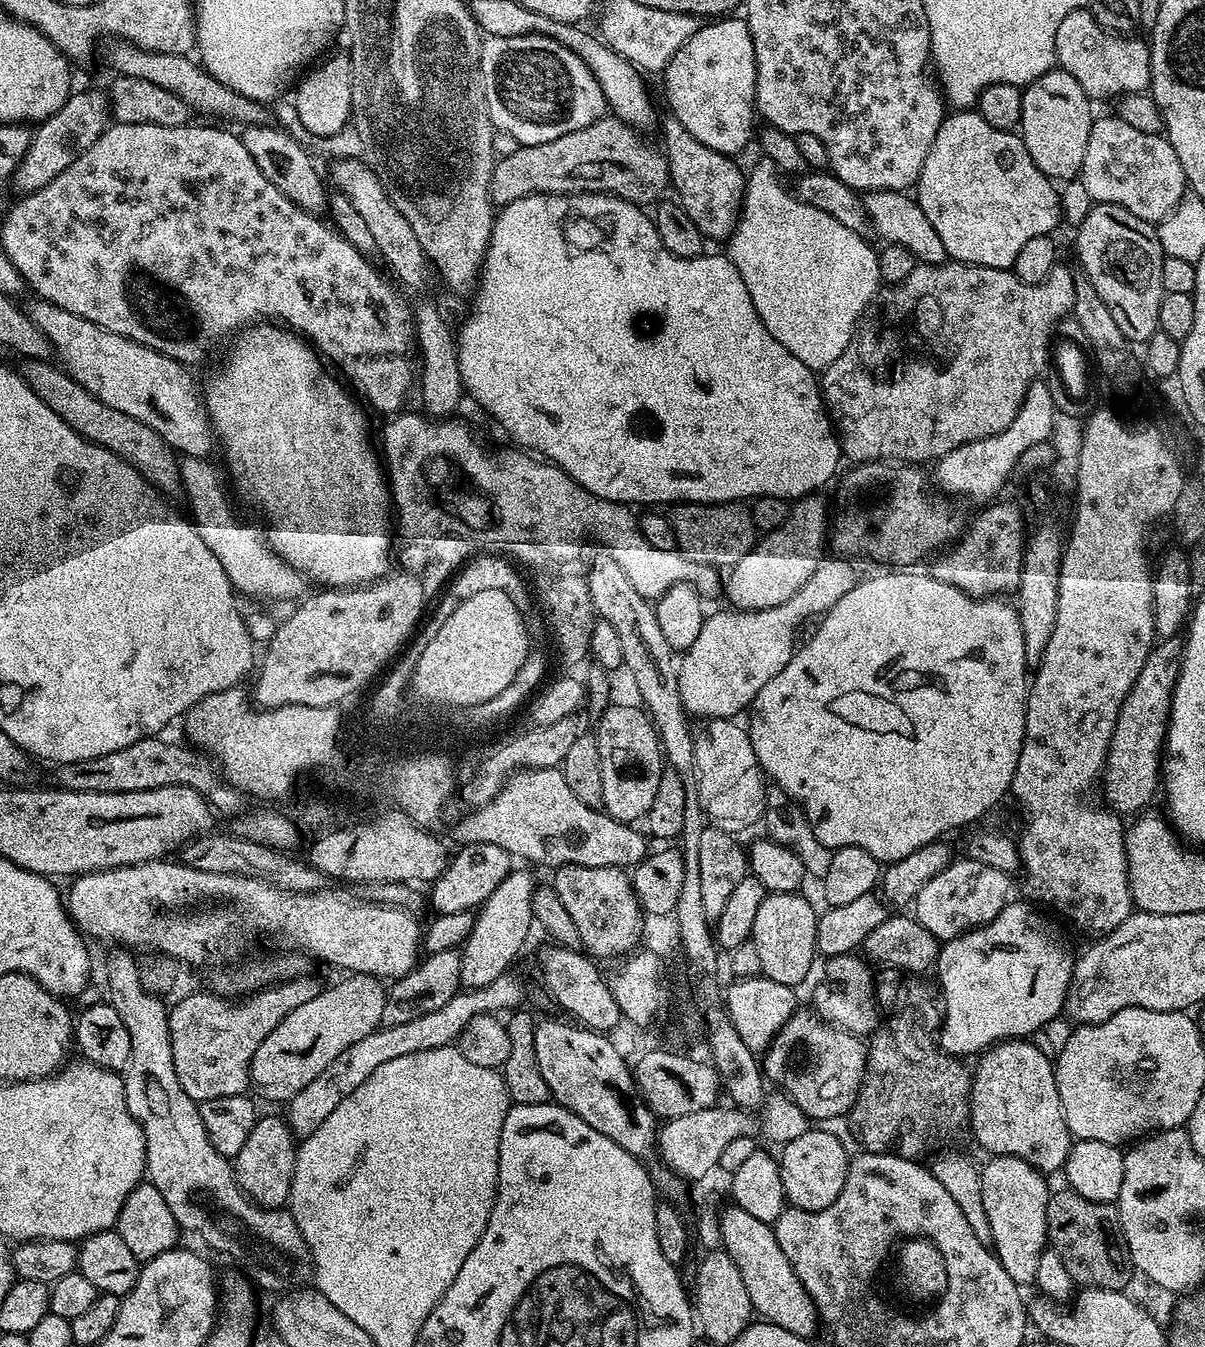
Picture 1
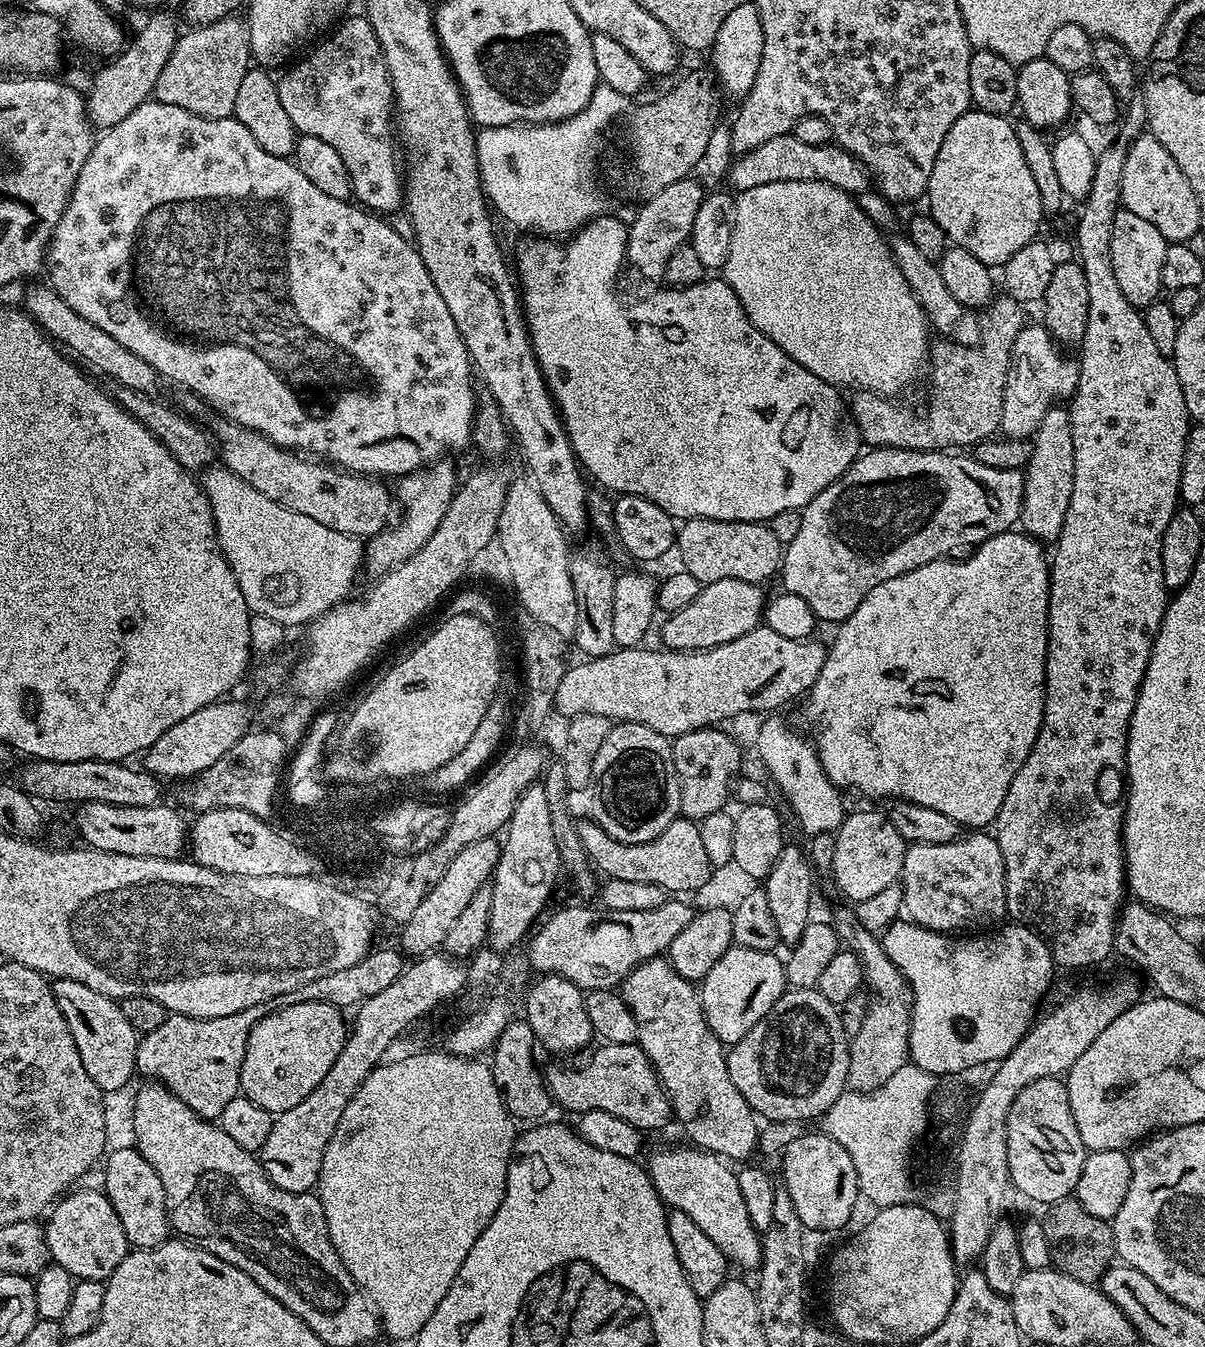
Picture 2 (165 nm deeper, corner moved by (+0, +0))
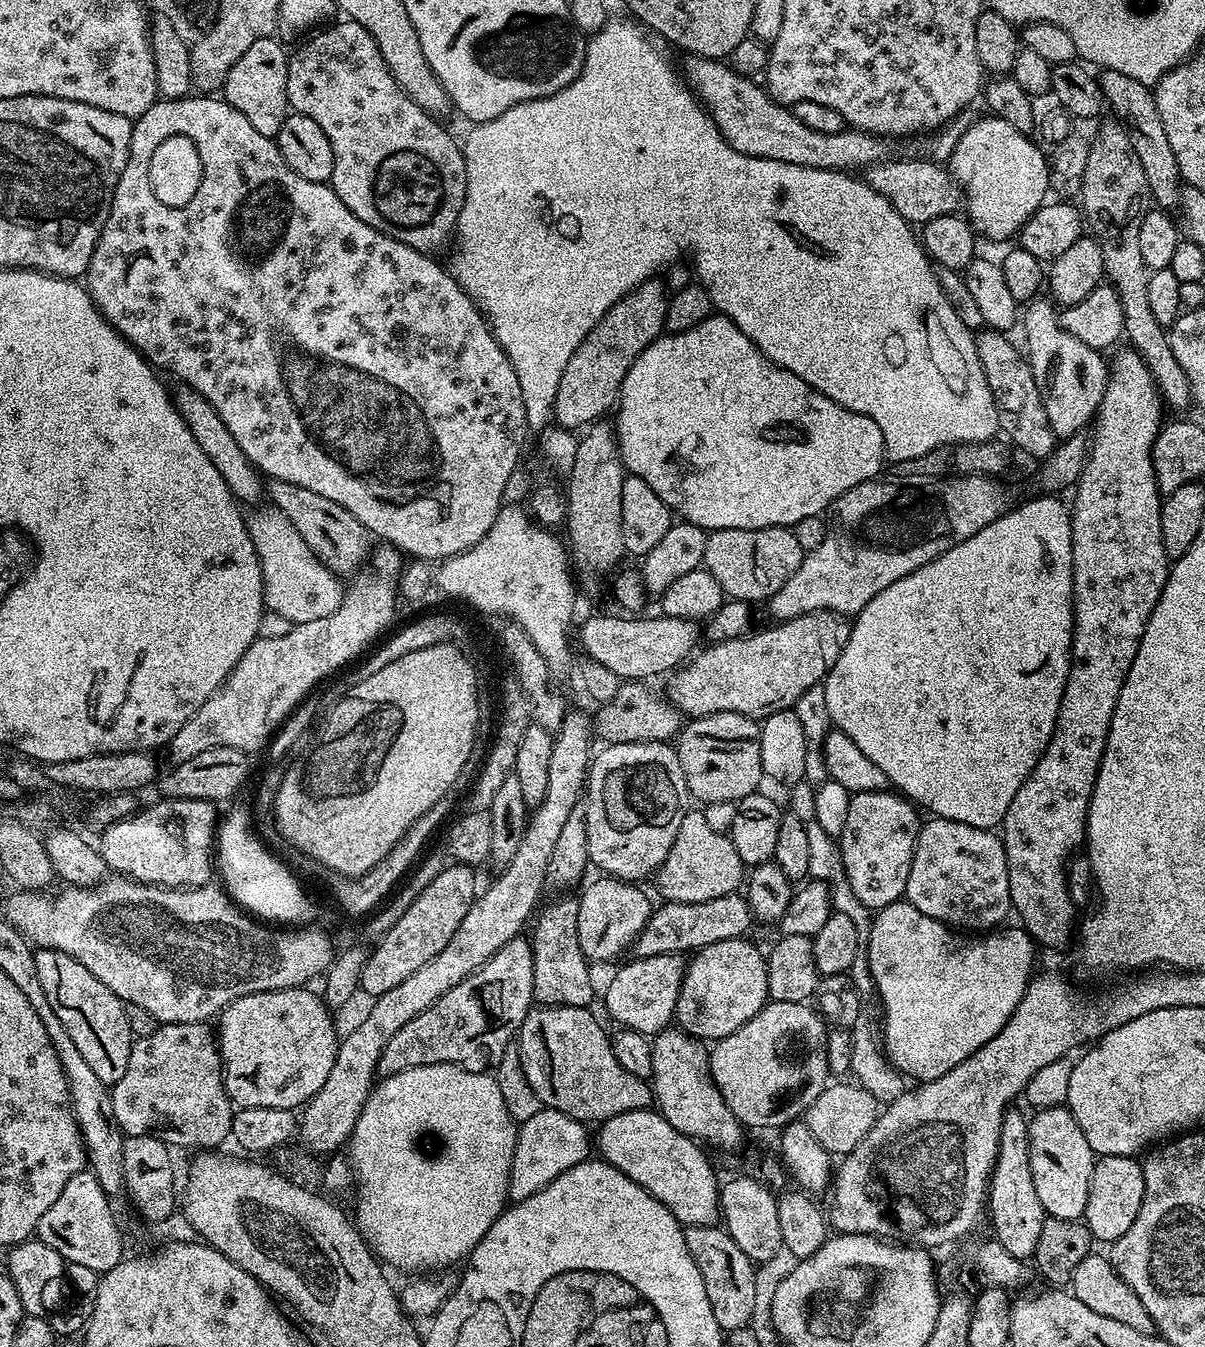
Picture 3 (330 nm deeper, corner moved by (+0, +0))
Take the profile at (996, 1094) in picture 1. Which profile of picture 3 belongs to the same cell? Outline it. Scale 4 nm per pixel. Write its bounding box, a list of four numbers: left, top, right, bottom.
[1028,1107,1094,1220]

